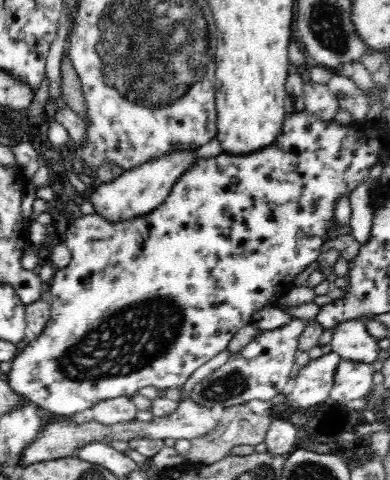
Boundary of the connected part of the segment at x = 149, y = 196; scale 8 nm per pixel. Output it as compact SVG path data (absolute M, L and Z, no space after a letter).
M196 150L189 152L175 151L167 157L153 159L142 163L140 166L125 170L110 182L96 183L96 190L90 197L90 201L80 204L80 212L83 215L97 212L109 222L122 222L140 215L145 215L161 205L169 195L171 187L177 183L183 171L189 170L198 160Z

